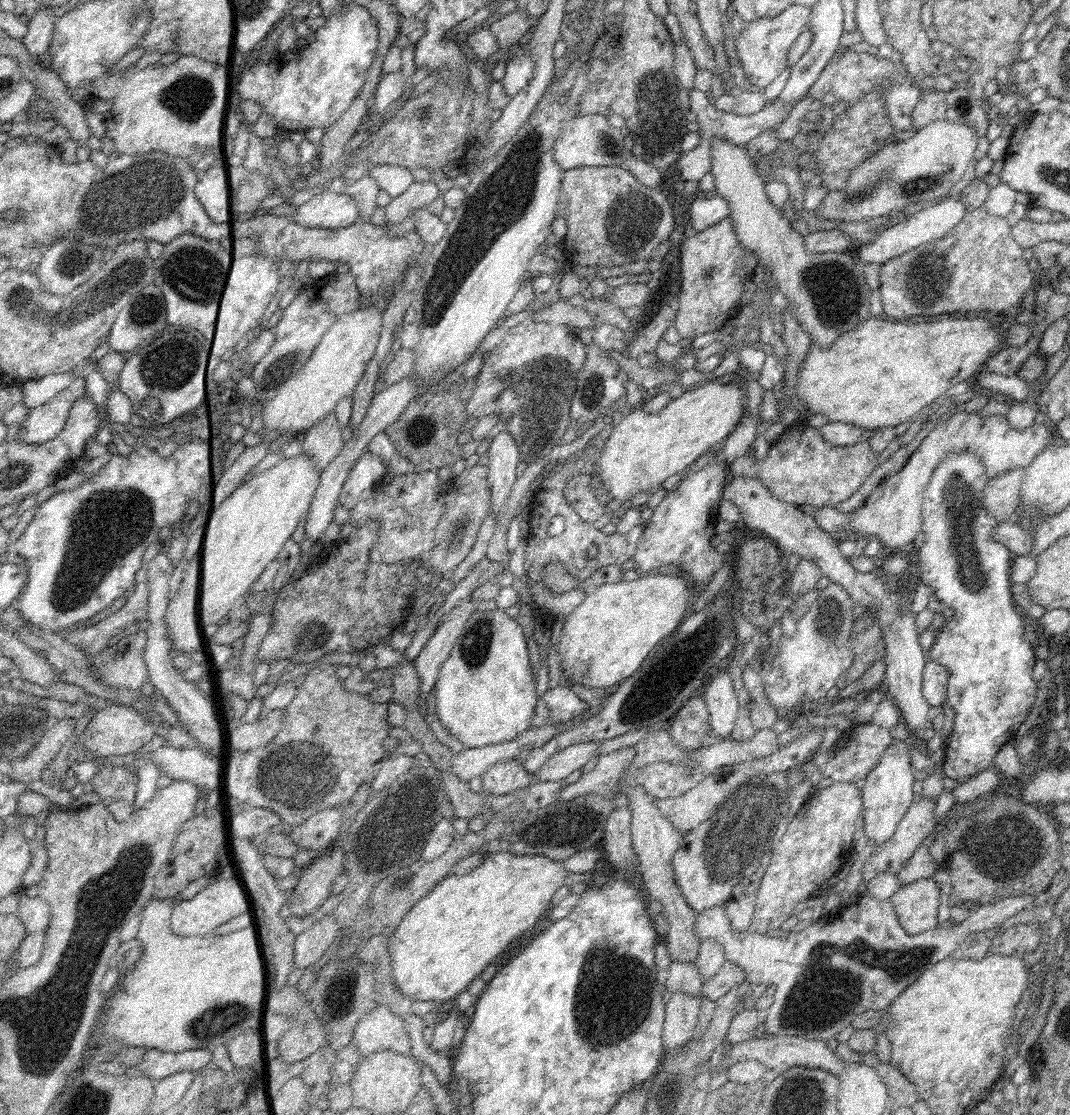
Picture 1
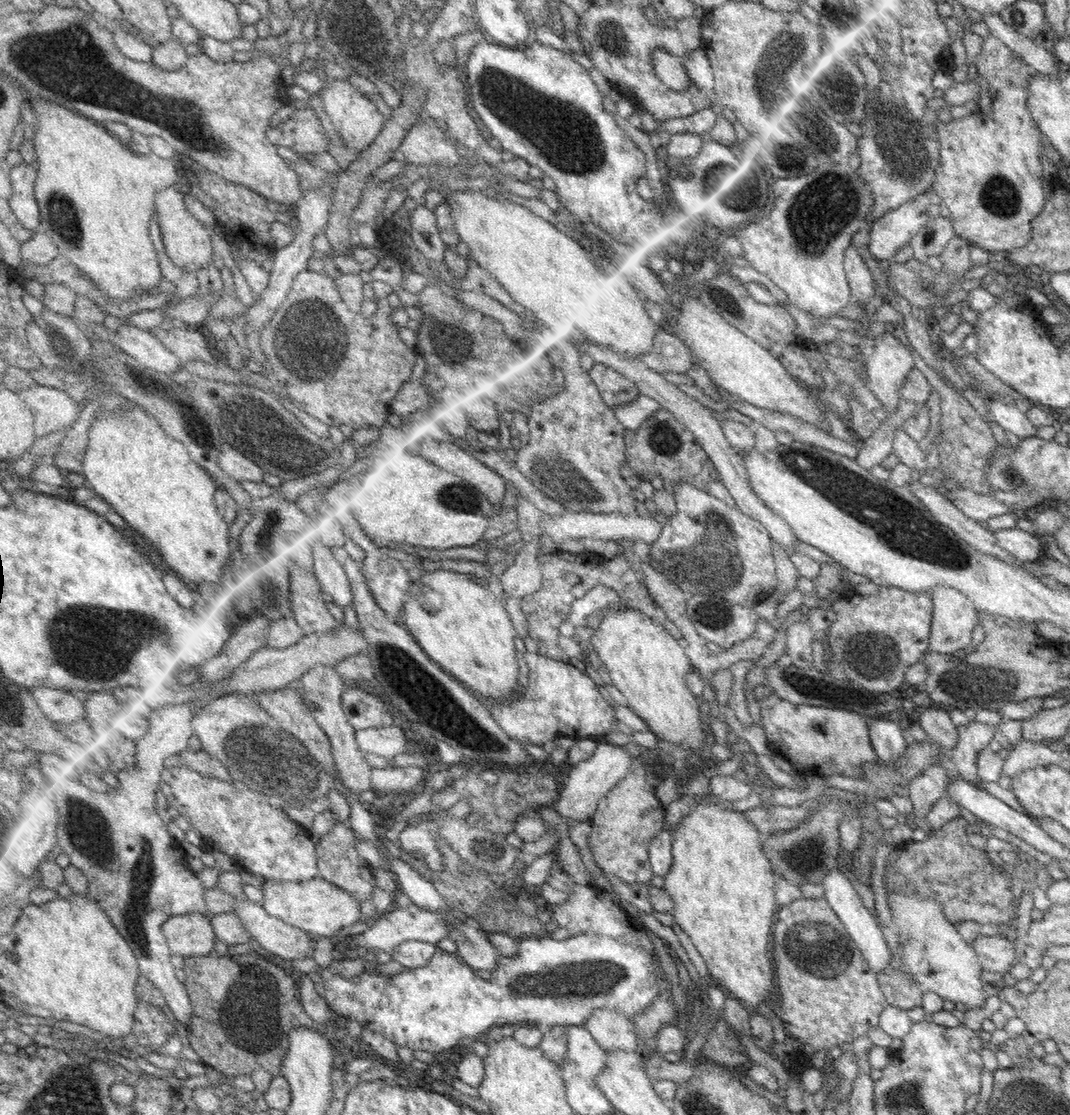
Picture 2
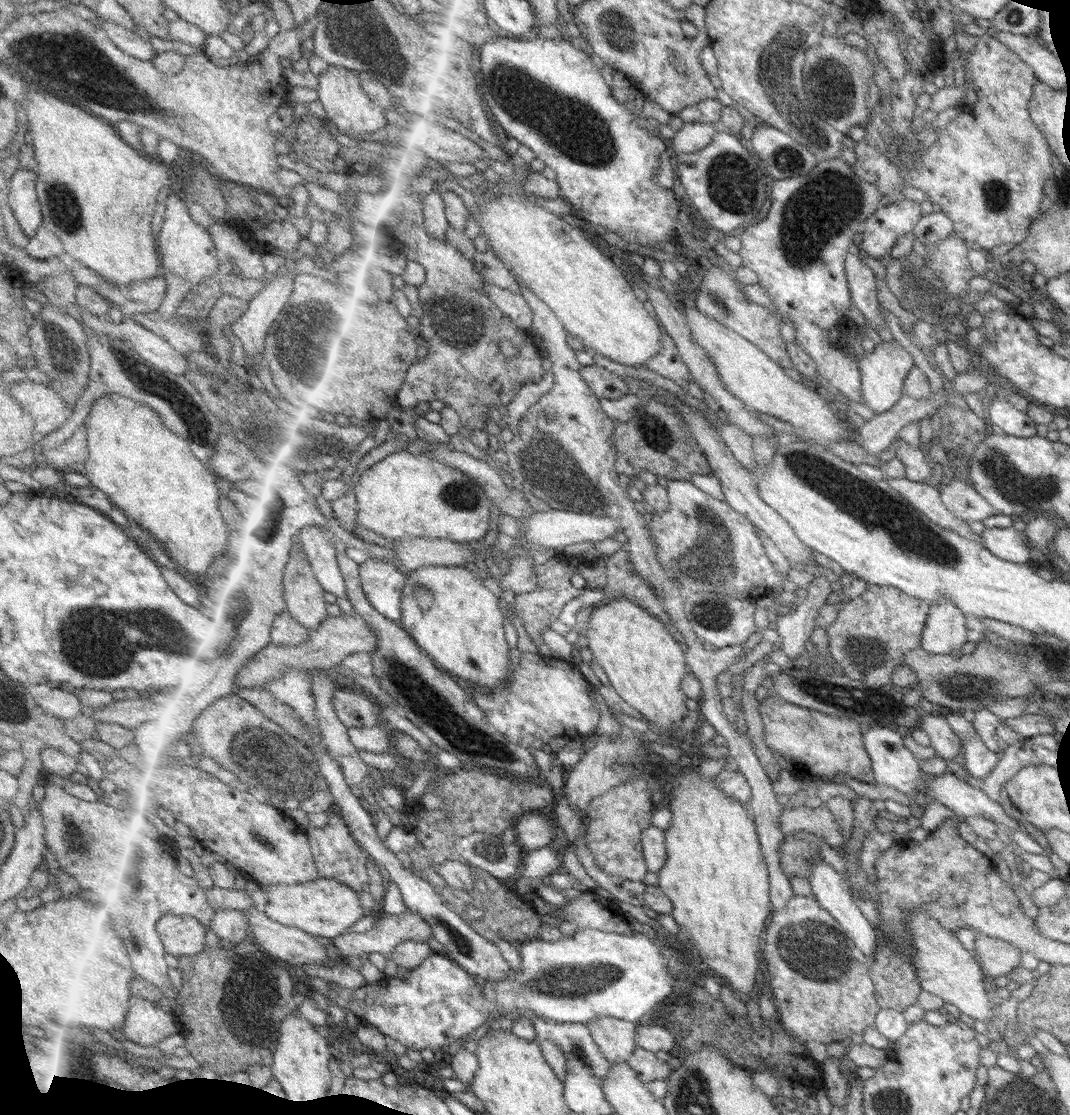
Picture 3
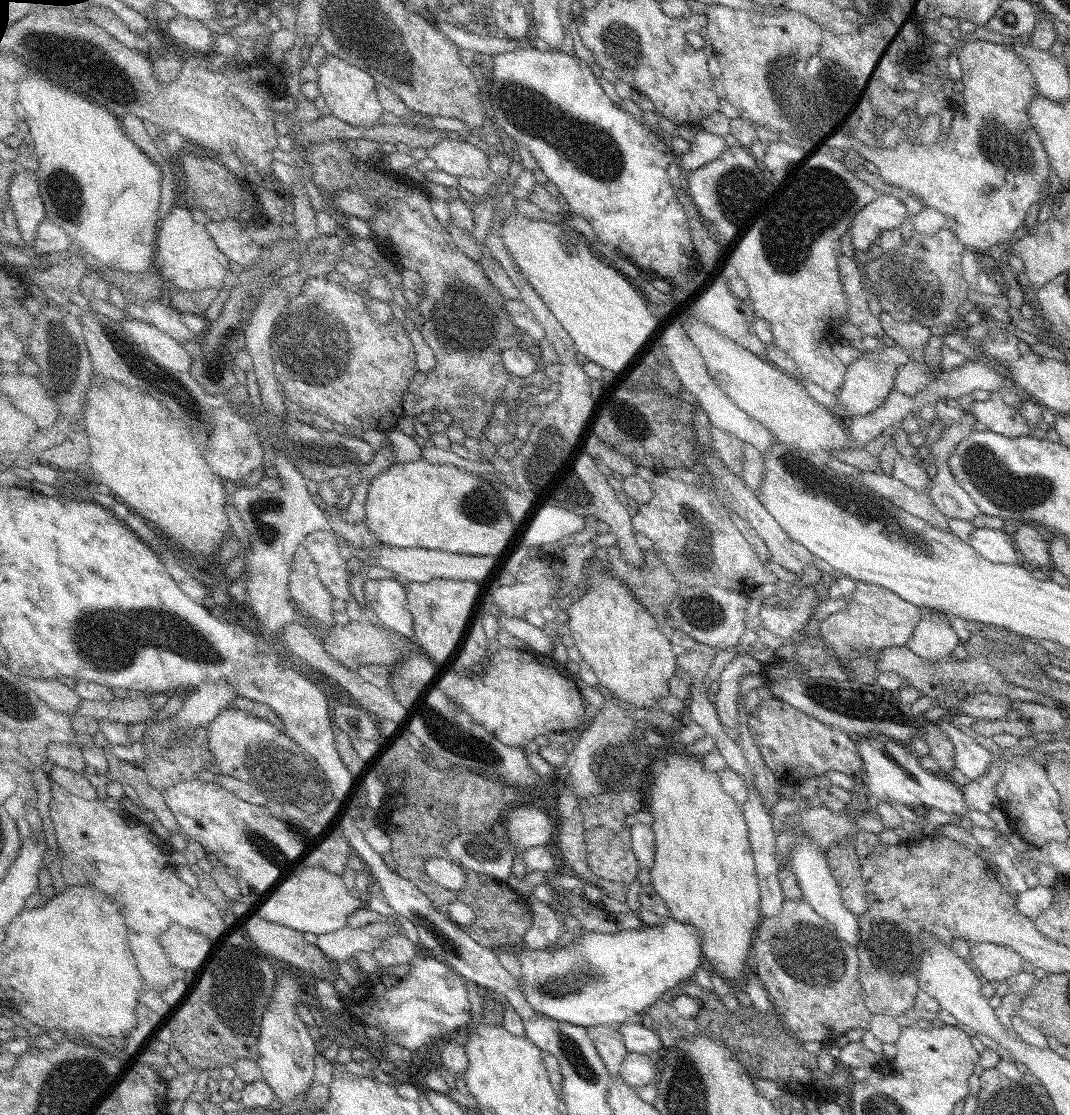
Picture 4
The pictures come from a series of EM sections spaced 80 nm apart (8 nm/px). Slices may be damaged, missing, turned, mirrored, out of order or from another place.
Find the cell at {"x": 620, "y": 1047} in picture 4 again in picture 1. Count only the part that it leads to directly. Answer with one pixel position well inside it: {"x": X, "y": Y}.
{"x": 1002, "y": 495}

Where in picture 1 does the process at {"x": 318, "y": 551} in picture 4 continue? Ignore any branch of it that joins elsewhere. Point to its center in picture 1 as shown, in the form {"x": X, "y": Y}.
{"x": 566, "y": 761}

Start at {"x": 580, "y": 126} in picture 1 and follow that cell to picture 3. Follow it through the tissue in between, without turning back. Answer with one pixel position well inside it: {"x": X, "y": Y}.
{"x": 945, "y": 628}

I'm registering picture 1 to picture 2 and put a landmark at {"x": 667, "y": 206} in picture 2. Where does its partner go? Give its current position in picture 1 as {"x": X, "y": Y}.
{"x": 184, "y": 422}

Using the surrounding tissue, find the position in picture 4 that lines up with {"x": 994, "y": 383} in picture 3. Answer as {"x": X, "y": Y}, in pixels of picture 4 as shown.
{"x": 984, "y": 382}

